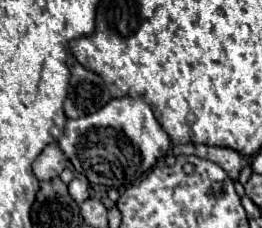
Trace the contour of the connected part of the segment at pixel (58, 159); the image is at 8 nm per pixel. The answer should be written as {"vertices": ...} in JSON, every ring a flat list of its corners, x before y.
{"vertices":[[50,143,32,163,32,171,38,181,48,181,58,177,66,167,66,157,56,143]]}

